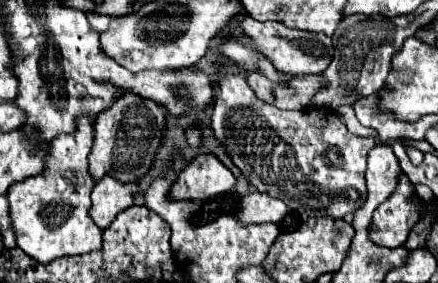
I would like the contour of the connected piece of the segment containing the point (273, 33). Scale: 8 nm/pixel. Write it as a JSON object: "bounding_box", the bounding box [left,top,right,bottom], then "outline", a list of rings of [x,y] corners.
{"bounding_box":[242,17,334,75],"outline":[[[246,17],[242,21],[242,27],[246,35],[252,39],[258,51],[262,51],[274,65],[276,69],[292,75],[308,75],[308,73],[322,73],[334,55],[334,45],[332,39],[328,39],[322,33],[308,33],[308,31],[298,31],[298,29],[288,29],[284,23],[278,21],[254,21],[252,17]]]}

